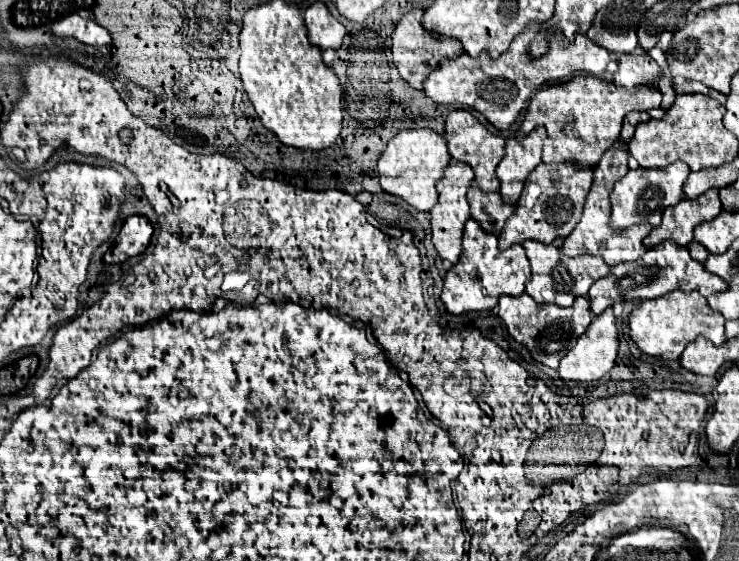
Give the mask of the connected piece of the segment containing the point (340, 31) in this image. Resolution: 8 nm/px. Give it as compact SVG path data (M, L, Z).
M317 2L317 4L307 8L305 26L307 26L309 42L313 46L317 46L319 50L341 48L341 42L343 42L343 36L345 36L345 26L329 14L325 4Z

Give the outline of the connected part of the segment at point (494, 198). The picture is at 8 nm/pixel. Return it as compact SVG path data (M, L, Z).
M475 186L467 192L467 202L471 206L471 218L491 234L499 234L505 220L513 214L515 206L505 204L497 192L487 194L483 190L477 190Z

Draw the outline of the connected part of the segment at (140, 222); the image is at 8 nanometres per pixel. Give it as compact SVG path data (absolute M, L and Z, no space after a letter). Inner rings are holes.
M129 216L119 236L115 238L111 256L115 258L115 262L125 262L127 258L141 254L147 248L151 234L153 234L153 228L145 216Z

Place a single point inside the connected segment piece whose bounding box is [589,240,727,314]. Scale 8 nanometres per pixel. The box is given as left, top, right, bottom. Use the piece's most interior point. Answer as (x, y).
(667, 267)

